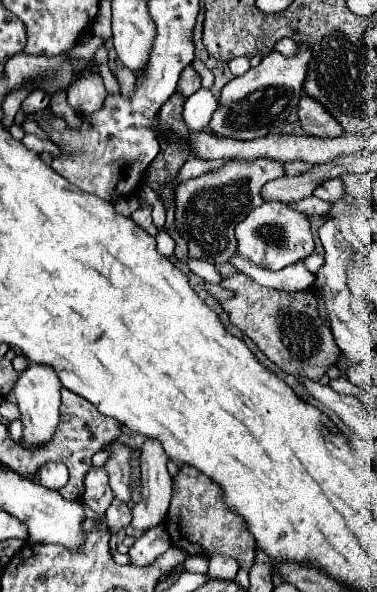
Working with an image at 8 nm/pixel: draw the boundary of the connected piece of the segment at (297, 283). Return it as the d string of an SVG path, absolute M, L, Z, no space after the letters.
M234 254L228 260L236 270L244 272L246 276L250 276L256 284L260 286L272 286L272 288L286 288L286 290L296 290L300 292L302 288L312 288L314 282L314 274L306 270L306 266L302 262L292 264L280 272L270 272L266 268L262 268L260 264L252 264L248 258L242 258L240 254Z

